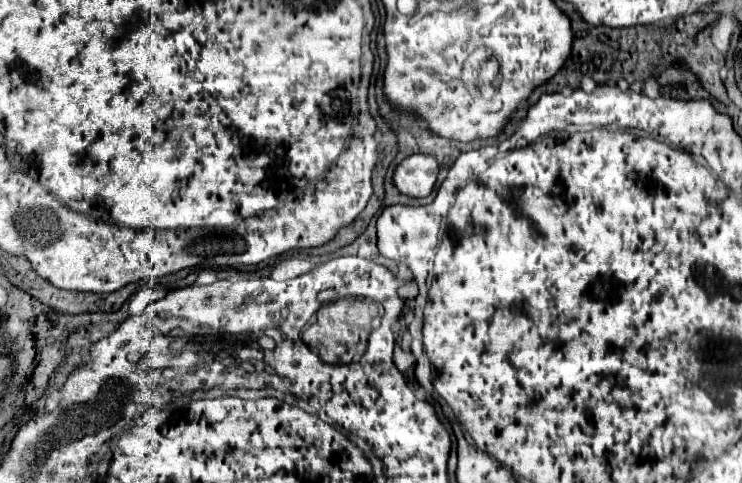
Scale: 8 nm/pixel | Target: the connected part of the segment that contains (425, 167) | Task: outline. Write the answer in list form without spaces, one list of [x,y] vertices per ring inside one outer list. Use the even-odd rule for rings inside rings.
[[[412,154],[398,164],[394,172],[394,184],[402,194],[426,198],[434,190],[438,170],[440,166],[436,162],[436,156]]]

